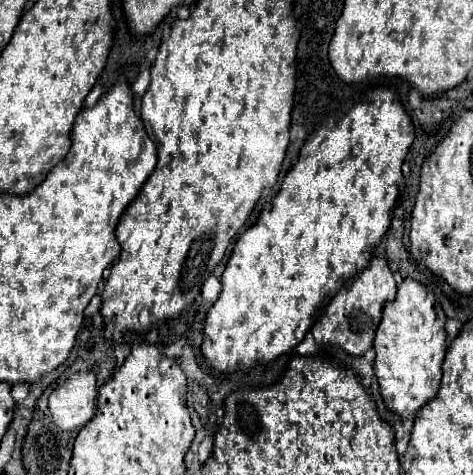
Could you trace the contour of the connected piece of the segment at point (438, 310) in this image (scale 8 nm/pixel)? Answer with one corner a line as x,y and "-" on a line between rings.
402,278
394,302
384,304
382,322
374,338
374,370
386,406
402,418
412,418
440,390
442,362
446,354
444,322
446,316
436,294
414,278

